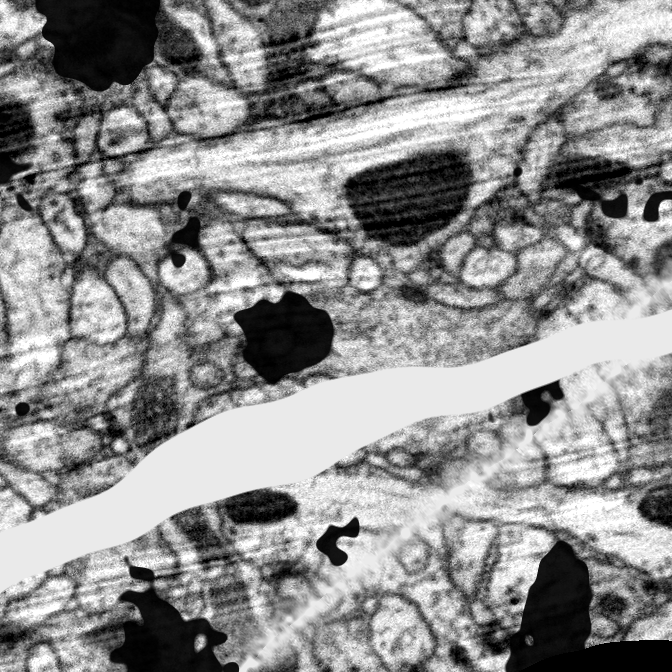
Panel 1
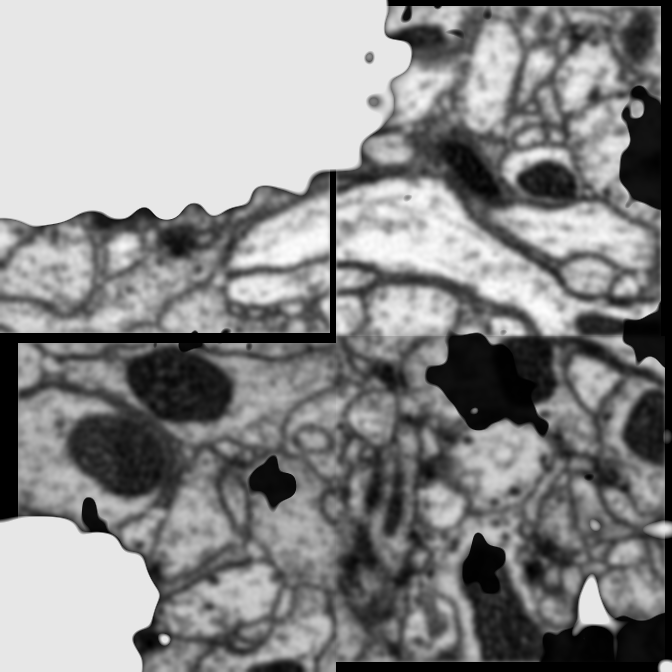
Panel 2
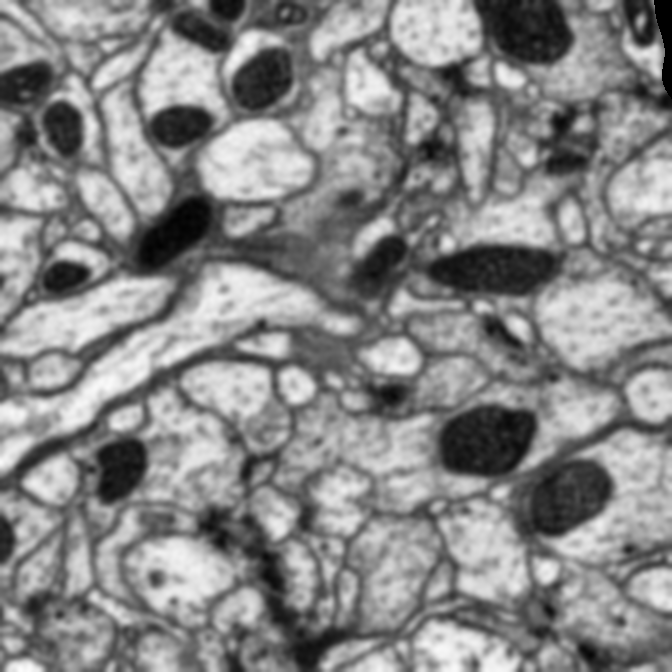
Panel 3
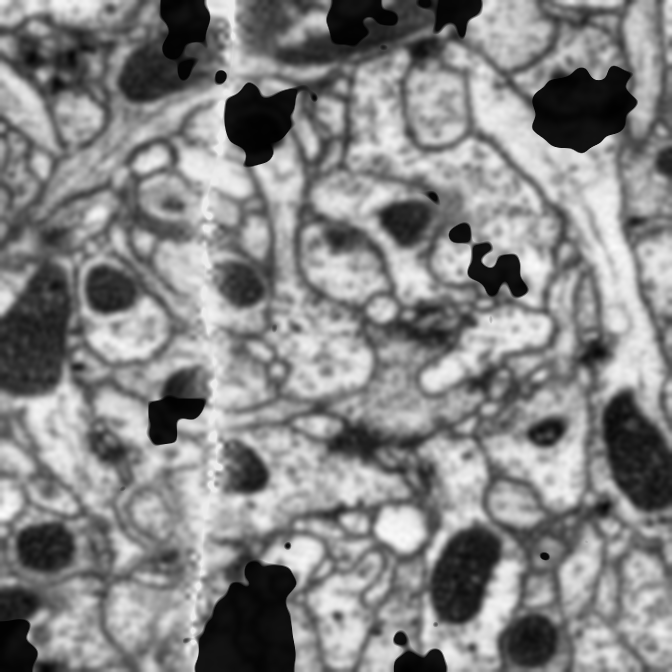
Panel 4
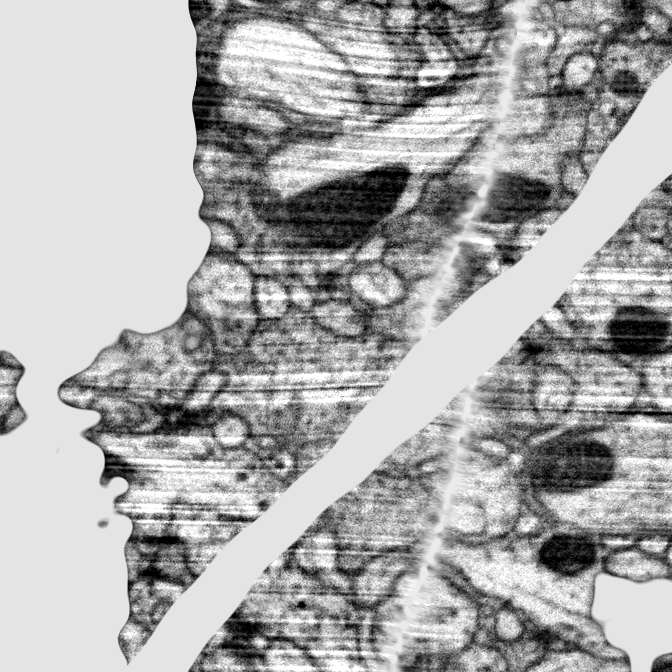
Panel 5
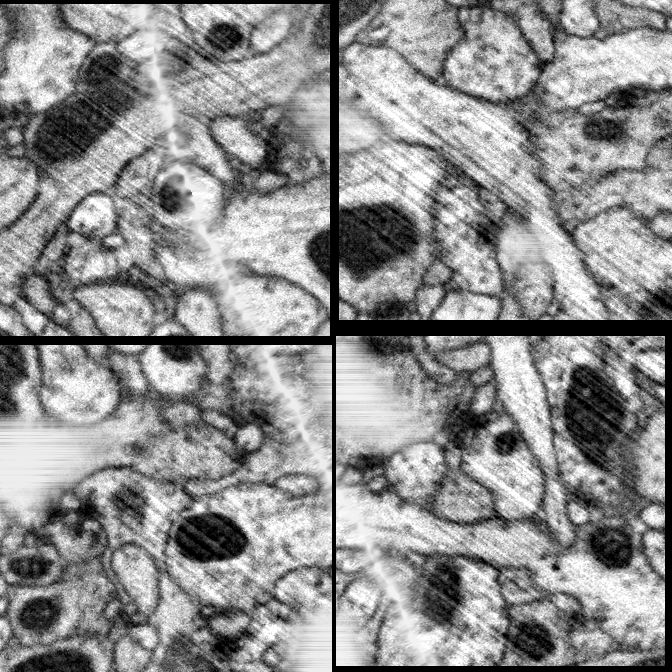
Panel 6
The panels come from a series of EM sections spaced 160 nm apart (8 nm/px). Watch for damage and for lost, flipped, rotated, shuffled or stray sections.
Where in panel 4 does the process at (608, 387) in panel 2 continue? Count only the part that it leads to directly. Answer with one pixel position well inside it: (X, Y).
(121, 321)

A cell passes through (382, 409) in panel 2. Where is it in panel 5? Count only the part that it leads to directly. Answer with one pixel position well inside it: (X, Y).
(231, 431)

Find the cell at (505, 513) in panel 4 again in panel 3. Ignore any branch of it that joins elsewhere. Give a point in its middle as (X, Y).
(395, 556)

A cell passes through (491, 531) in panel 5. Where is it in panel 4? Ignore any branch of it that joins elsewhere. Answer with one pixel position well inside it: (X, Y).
(542, 441)

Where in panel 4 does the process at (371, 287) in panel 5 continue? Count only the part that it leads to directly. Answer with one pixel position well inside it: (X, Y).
(484, 339)

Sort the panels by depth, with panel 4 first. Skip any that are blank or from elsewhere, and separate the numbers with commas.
4, 6, 1, 5, 3, 2

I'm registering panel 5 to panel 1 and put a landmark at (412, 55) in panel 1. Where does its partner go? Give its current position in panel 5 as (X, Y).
(350, 101)

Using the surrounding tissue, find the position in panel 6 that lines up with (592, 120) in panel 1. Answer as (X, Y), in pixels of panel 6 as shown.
(569, 156)

